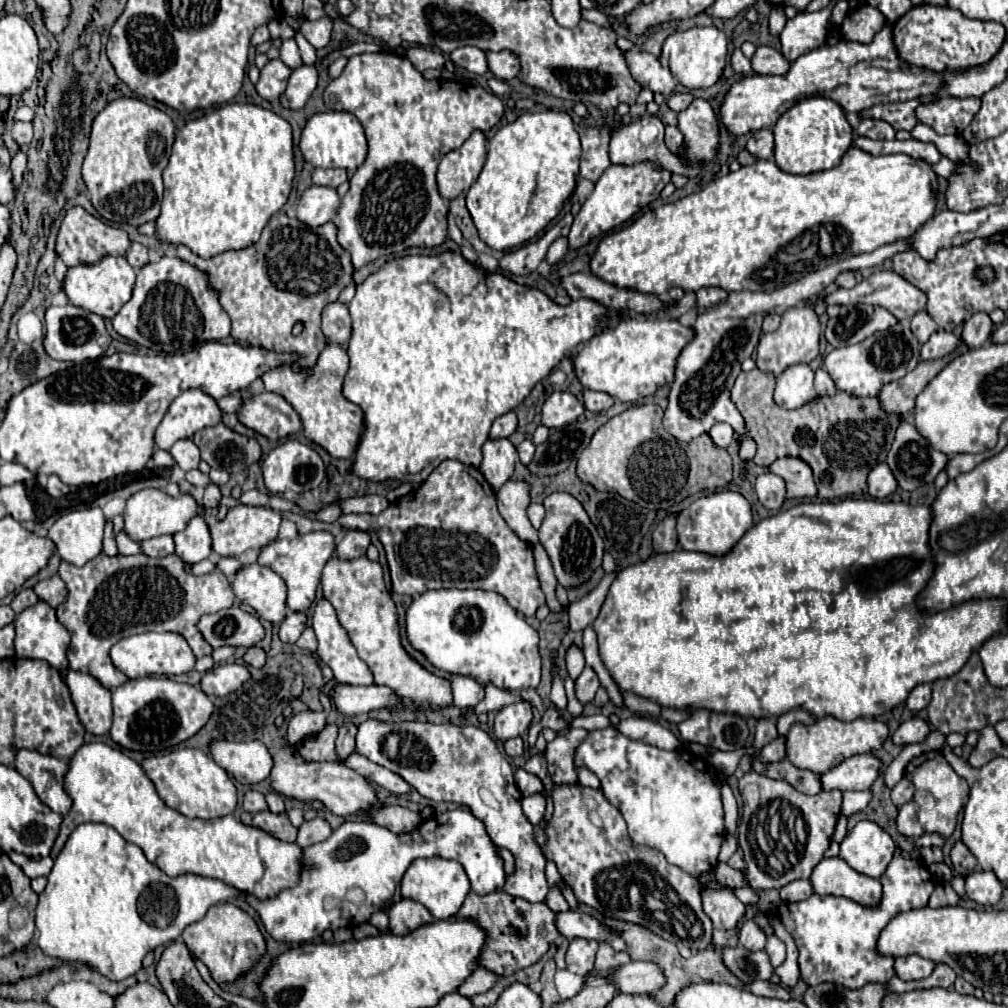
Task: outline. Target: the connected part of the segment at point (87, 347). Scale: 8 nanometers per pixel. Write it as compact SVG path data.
M66 304L66 306L50 306L46 310L46 336L44 336L44 350L54 360L70 360L70 362L84 362L96 360L104 356L112 338L106 332L104 318L92 314L84 308Z

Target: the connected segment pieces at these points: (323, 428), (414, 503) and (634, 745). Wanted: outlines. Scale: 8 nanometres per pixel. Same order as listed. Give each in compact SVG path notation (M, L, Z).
M328 344L320 356L318 362L312 368L292 368L292 366L280 366L262 376L264 386L268 392L276 392L286 398L286 402L298 412L304 436L312 440L314 444L322 446L332 458L352 458L360 432L362 432L362 410L360 406L348 402L342 396L342 382L348 372L348 354L338 344Z
M444 460L428 480L412 490L408 496L400 498L396 504L390 504L388 510L380 512L378 516L372 514L344 514L338 520L342 526L352 530L364 532L378 532L380 528L388 526L388 566L392 576L392 590L398 594L408 594L412 598L424 594L432 588L480 588L492 590L506 598L506 602L524 616L534 616L540 606L546 604L544 592L540 590L540 582L534 570L532 546L520 540L504 522L496 506L496 494L484 480L478 468L466 466L458 460Z
M604 728L588 732L574 762L598 776L604 796L624 816L634 844L660 850L670 864L696 878L714 870L726 836L724 808L718 780L700 756L684 748L660 750Z

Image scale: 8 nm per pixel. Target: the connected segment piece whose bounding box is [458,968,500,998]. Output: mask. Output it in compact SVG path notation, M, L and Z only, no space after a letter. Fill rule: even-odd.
M478 968L476 974L468 976L468 982L464 982L464 986L460 986L460 994L466 998L472 998L474 994L484 994L488 992L496 982L498 982L498 974L494 974L488 968Z

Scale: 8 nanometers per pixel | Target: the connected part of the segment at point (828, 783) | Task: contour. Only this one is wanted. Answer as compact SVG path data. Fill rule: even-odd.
M858 754L846 758L836 768L818 774L824 792L830 790L866 790L866 784L878 776L878 758L872 754Z

